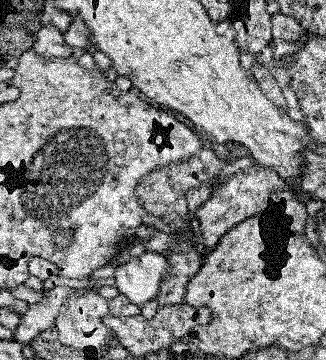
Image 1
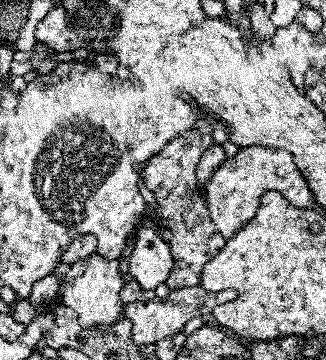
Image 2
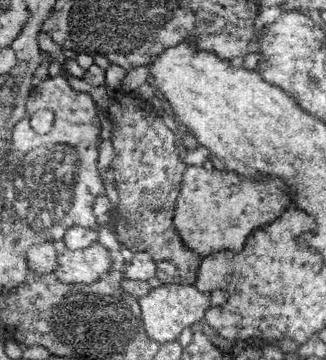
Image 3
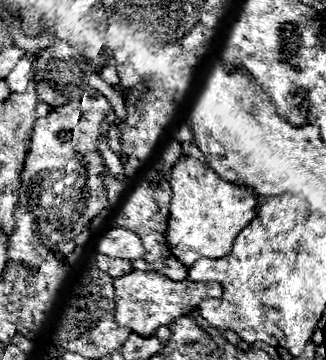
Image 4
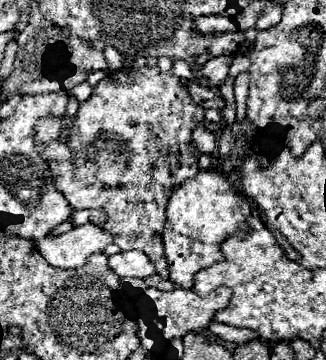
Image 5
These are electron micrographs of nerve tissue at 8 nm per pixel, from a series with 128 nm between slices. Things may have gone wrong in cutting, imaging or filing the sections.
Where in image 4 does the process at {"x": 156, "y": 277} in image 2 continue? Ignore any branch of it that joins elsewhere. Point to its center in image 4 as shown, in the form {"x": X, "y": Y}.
{"x": 122, "y": 243}

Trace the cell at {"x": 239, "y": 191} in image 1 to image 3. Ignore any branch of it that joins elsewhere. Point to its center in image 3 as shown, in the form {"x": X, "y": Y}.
{"x": 216, "y": 210}

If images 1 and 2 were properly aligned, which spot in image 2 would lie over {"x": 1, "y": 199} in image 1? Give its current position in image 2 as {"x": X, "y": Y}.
{"x": 21, "y": 174}

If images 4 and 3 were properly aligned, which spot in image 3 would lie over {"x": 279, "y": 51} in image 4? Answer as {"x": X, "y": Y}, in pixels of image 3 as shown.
{"x": 300, "y": 67}

